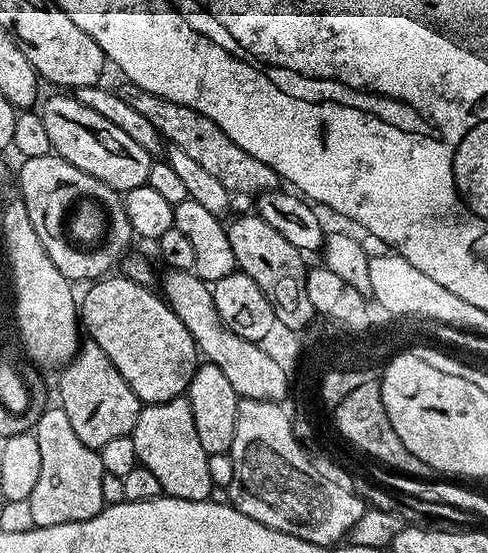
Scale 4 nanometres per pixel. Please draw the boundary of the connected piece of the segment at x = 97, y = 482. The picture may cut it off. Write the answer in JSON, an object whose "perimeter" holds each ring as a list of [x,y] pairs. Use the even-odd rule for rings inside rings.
{"perimeter":[[[59,407],[46,408],[36,423],[35,432],[39,443],[39,479],[28,500],[34,526],[59,527],[59,523],[79,523],[99,515],[106,506],[103,499],[105,468],[100,452],[81,442]]]}

